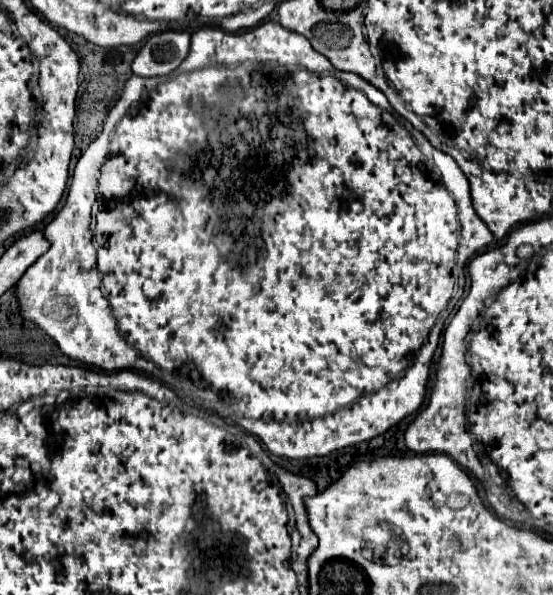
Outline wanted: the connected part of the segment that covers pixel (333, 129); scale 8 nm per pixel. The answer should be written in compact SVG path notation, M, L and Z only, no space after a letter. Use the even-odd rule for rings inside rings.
M266 20L258 24L258 28L246 30L242 34L240 32L230 34L224 32L222 28L196 30L192 34L190 52L176 74L170 74L166 78L140 78L140 76L128 78L124 92L108 113L99 137L80 156L74 168L66 204L44 228L44 234L52 246L24 272L24 276L16 284L22 316L36 322L48 336L52 336L68 358L84 362L86 366L98 366L108 372L128 368L160 380L162 380L162 370L166 370L166 384L170 382L168 386L198 400L206 410L212 410L218 416L228 416L228 414L230 418L238 416L236 424L242 426L246 432L258 436L264 442L264 446L276 456L294 458L294 460L326 456L334 450L384 434L390 426L398 424L402 418L418 412L418 408L426 398L426 384L430 378L430 366L436 352L436 344L428 334L438 314L444 310L444 306L448 304L447 310L453 309L464 292L462 290L464 272L460 272L458 276L460 288L452 296L454 264L456 270L464 270L470 256L476 254L476 248L486 248L494 242L494 234L486 228L486 222L482 222L482 218L472 208L468 178L462 174L458 164L448 154L436 150L428 142L428 138L422 136L418 130L414 136L418 138L418 142L414 142L410 132L398 120L398 116L386 110L386 104L388 100L378 88L374 88L372 84L368 84L364 78L356 74L346 74L336 70L330 64L330 60L318 54L302 34L284 28L280 22ZM240 58L242 62L244 60L256 60L256 62L246 62L246 66L232 66L232 64L240 64ZM258 62L300 64L300 66L258 66ZM426 158L438 166L442 176L440 182L438 180L434 182L436 166L428 164ZM96 201L98 201L98 212L96 212L96 228L93 231L93 225L90 225L92 220L90 206ZM122 338L130 346L122 346Z

